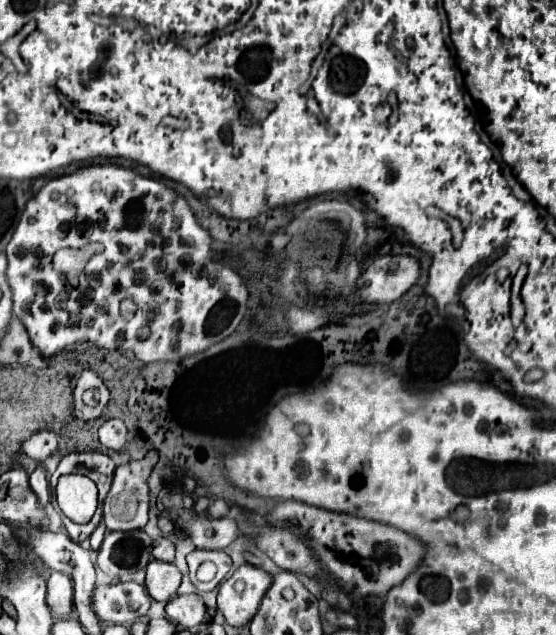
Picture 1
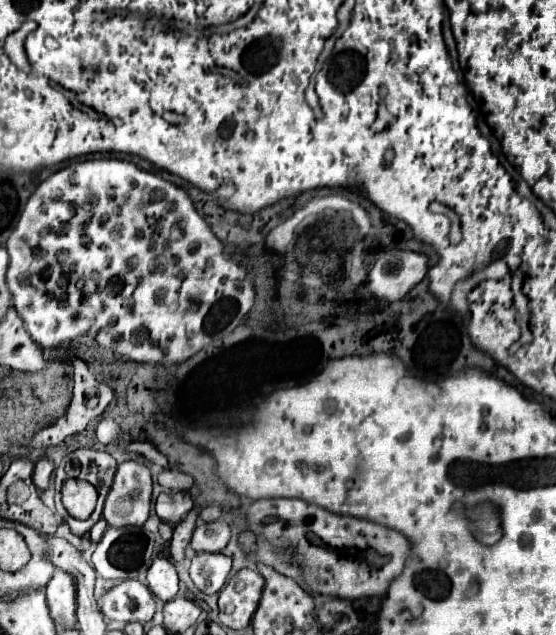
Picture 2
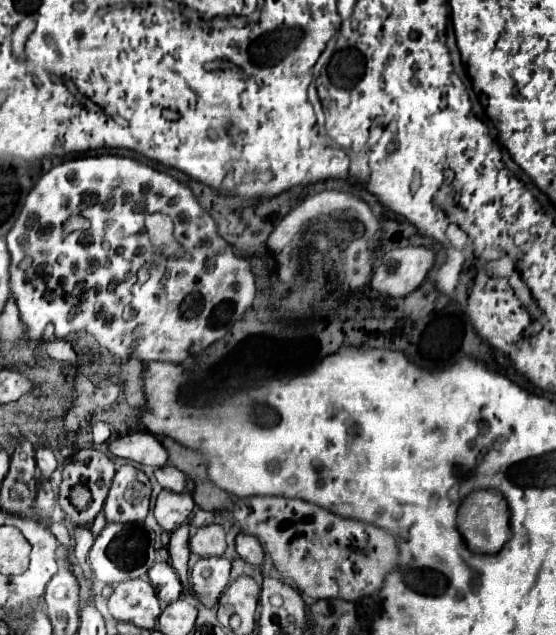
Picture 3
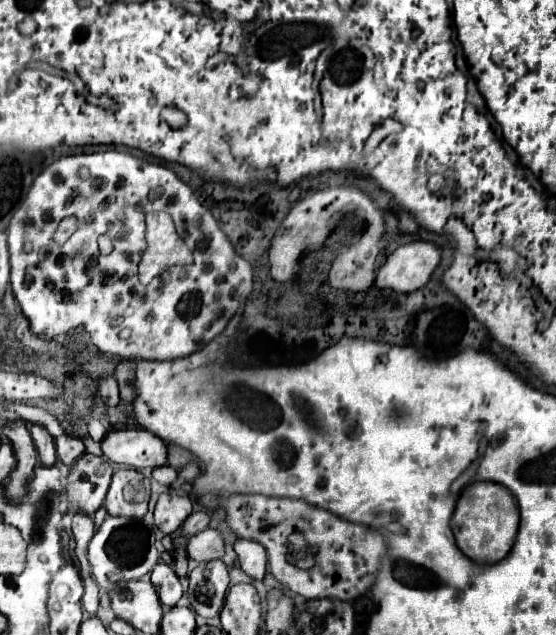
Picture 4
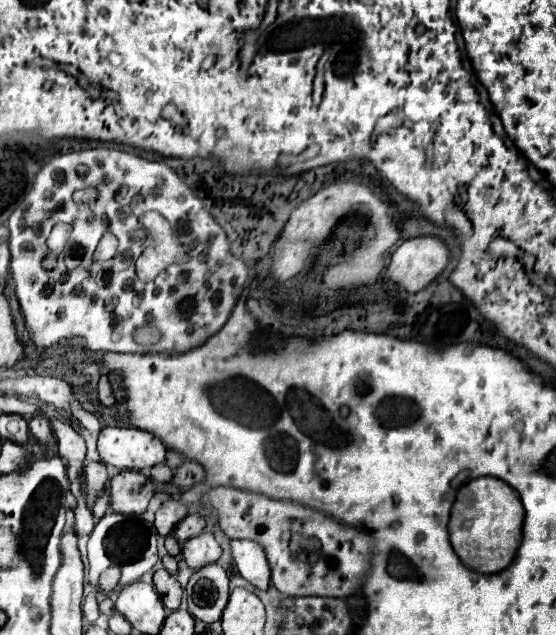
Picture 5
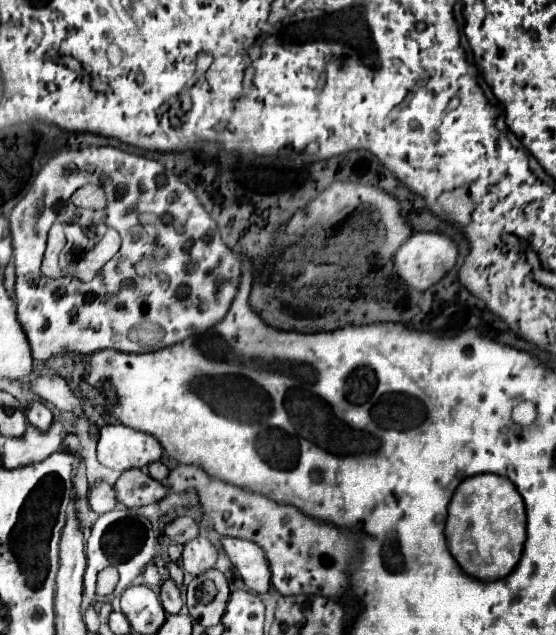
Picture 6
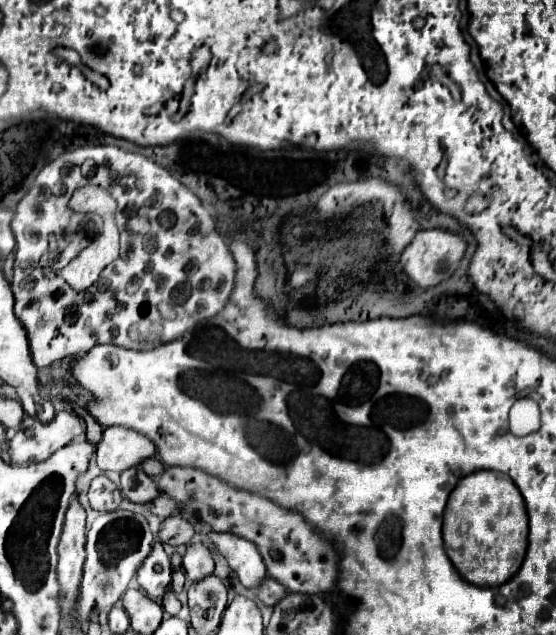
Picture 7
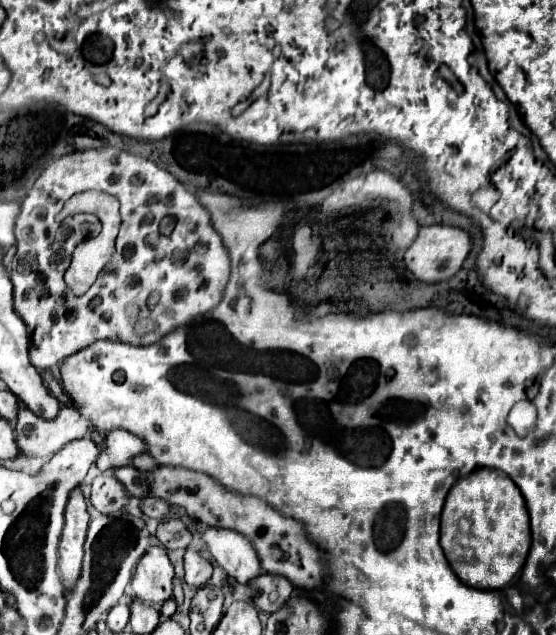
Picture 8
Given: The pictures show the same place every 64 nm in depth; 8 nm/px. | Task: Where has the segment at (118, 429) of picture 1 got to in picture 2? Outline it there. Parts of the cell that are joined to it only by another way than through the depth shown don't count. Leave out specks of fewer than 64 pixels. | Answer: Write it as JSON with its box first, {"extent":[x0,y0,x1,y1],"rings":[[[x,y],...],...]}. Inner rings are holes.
{"extent":[96,420,118,444],"rings":[[[102,420],[96,426],[96,438],[100,444],[116,444],[118,442],[118,424],[112,420]]]}

